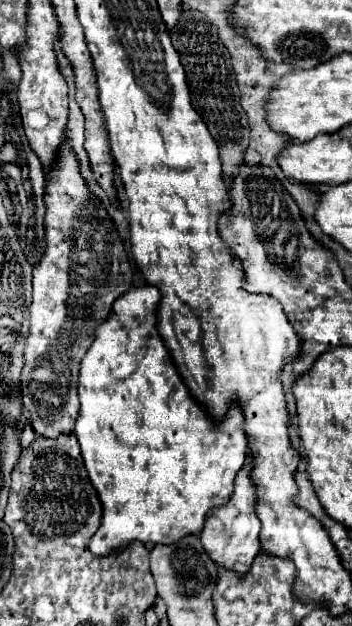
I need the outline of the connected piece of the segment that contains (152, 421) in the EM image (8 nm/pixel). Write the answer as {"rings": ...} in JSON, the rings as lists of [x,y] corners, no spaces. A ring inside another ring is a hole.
{"rings":[[[155,287],[131,289],[119,297],[111,307],[111,315],[97,327],[95,341],[81,359],[81,409],[74,432],[81,445],[87,475],[103,507],[99,531],[89,543],[93,555],[113,555],[133,541],[157,545],[175,543],[183,535],[197,535],[205,523],[205,515],[229,501],[235,475],[247,457],[247,435],[239,407],[231,407],[223,423],[215,425],[191,397],[173,365],[171,353],[157,331],[159,298],[161,294]]]}

